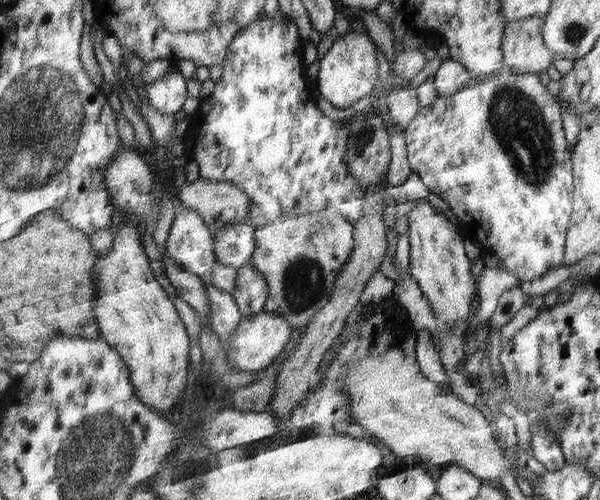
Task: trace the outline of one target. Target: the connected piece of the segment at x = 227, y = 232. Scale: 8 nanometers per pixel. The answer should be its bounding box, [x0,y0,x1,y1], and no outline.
[215,223,256,270]

